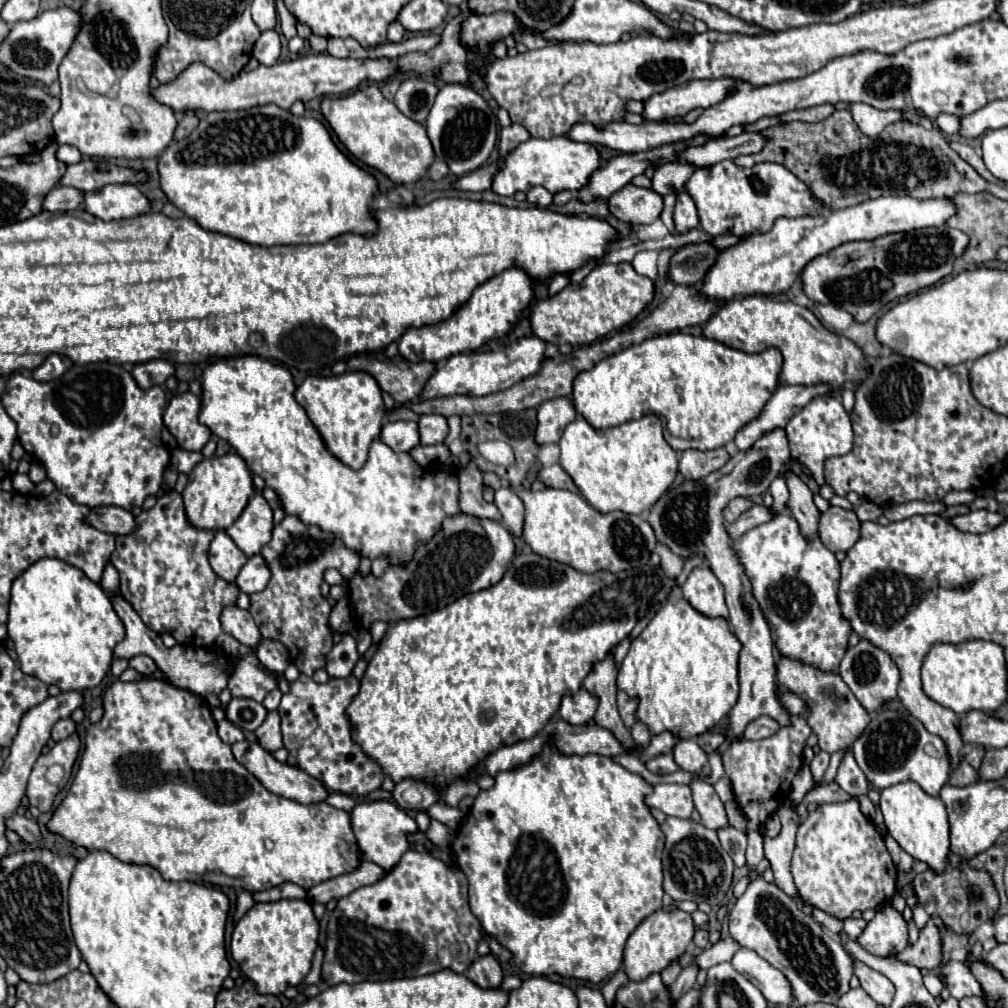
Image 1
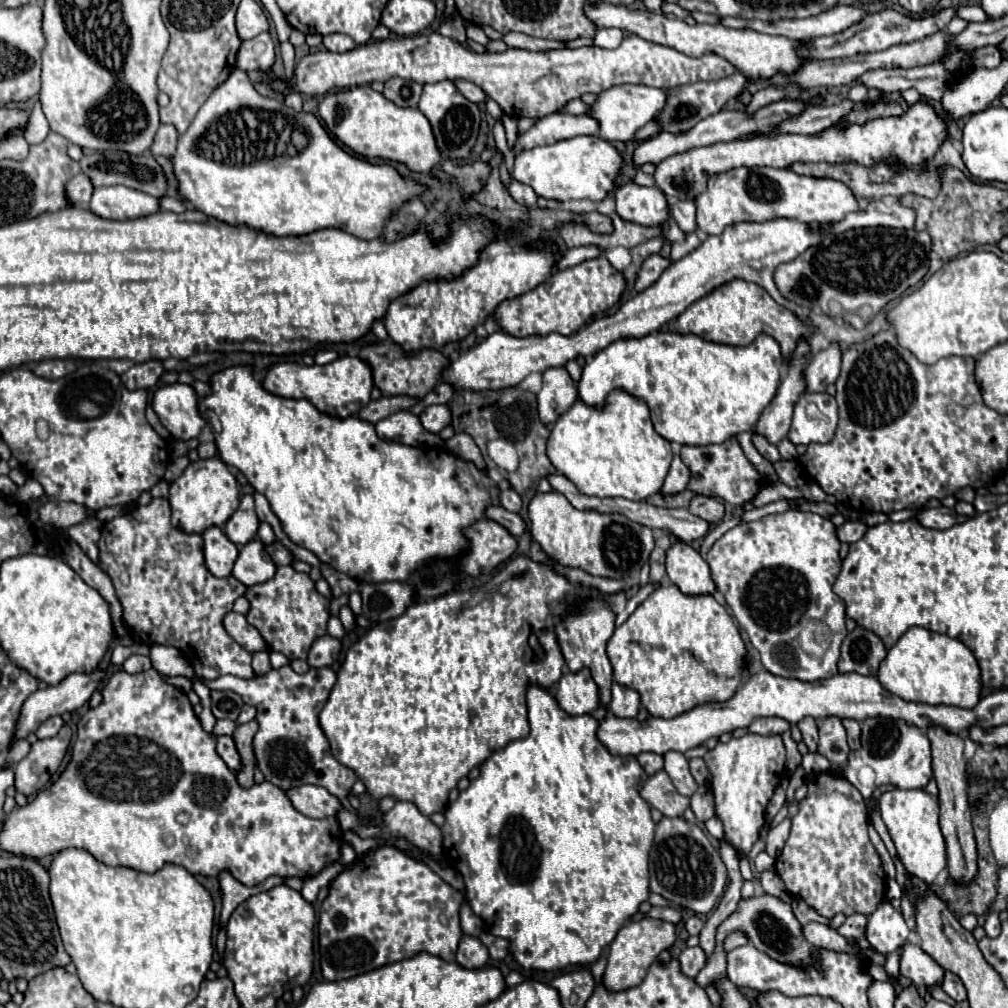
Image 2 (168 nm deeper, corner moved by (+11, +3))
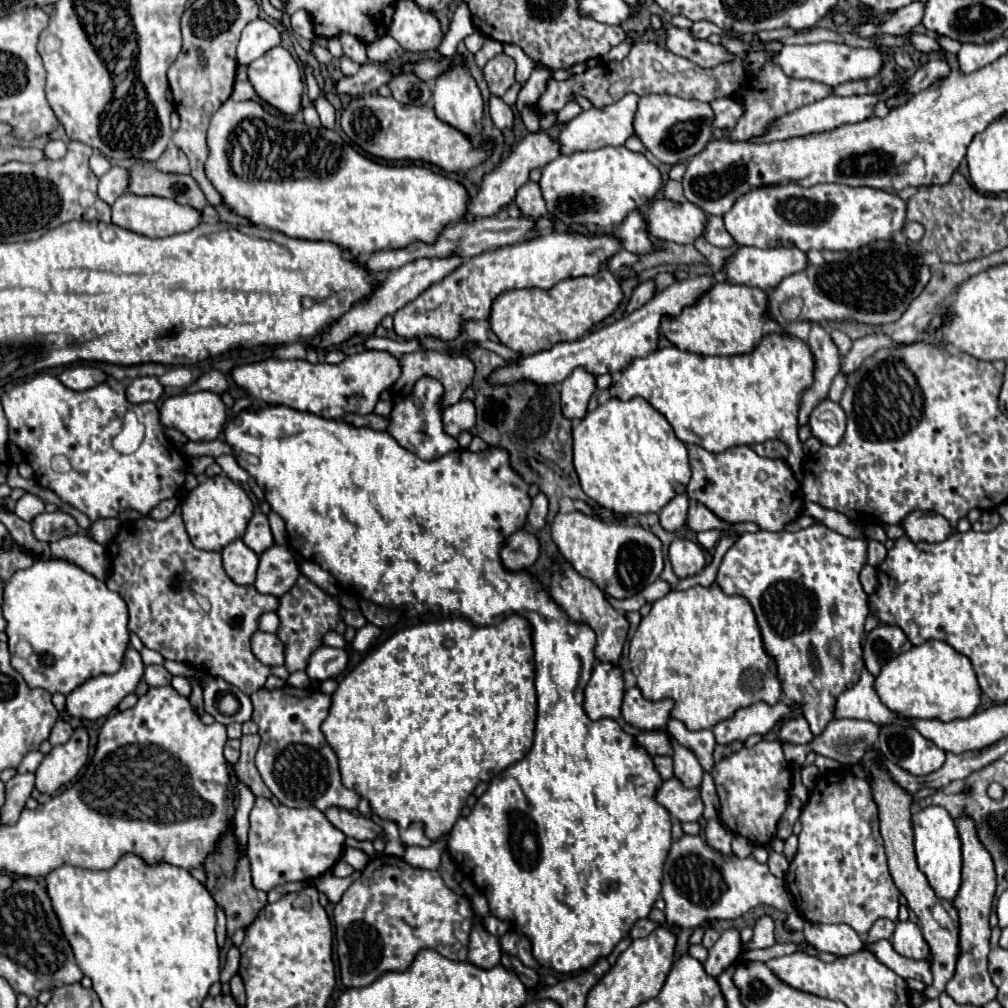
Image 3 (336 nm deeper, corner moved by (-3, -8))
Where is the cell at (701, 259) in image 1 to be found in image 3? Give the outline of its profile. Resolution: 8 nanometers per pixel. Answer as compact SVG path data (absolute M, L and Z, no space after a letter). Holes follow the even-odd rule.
M650 280L650 282L644 282L644 284L638 284L638 286L634 288L628 304L626 304L624 314L630 314L630 312L642 308L652 296L654 296L654 282L652 282L652 280Z

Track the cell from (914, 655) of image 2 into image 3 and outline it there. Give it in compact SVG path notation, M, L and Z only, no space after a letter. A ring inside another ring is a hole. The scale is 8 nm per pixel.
M940 640L912 646L908 652L888 660L876 676L874 688L882 704L904 718L944 722L972 716L982 696L970 660Z

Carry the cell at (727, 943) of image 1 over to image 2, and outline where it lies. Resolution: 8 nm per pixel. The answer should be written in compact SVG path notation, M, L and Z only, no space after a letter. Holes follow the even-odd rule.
M730 933L728 937L726 937L726 941L724 941L724 949L726 951L732 951L732 949L736 949L736 947L740 947L740 945L746 945L748 943L748 939L746 939L746 935L744 933Z

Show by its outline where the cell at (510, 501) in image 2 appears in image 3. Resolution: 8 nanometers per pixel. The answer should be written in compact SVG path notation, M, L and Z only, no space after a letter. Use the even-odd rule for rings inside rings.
M538 494L532 500L532 508L528 512L528 526L538 532L546 524L546 516L548 516L548 498L544 494Z

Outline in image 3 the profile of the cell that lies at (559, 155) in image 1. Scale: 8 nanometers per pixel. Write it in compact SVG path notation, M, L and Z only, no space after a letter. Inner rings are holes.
M606 146L592 152L558 156L544 166L540 186L548 214L554 220L566 226L580 224L594 230L612 230L622 224L628 212L638 210L654 200L656 192L662 188L662 176L644 154L632 152L624 146Z

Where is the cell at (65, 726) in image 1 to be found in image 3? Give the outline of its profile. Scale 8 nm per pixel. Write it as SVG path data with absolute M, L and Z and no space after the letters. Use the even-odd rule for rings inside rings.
M58 720L54 726L52 726L52 732L50 732L50 738L48 738L48 742L52 744L52 746L58 746L58 744L64 744L64 742L68 742L68 738L72 736L72 726L66 722L66 720Z

